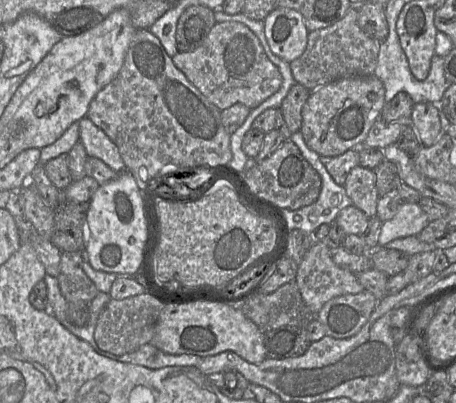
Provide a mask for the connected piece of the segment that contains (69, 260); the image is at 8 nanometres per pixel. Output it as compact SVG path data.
M62 252L57 276L61 293L67 302L67 317L77 326L88 323L91 302L99 293L83 270L84 260L84 252Z

